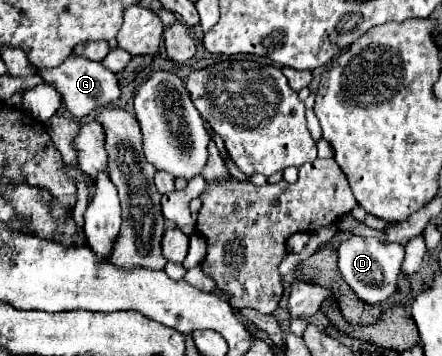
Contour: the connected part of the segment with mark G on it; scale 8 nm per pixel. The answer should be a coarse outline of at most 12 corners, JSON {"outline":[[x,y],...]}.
{"outline":[[70,54],[44,70],[76,118],[120,98],[116,74]]}

